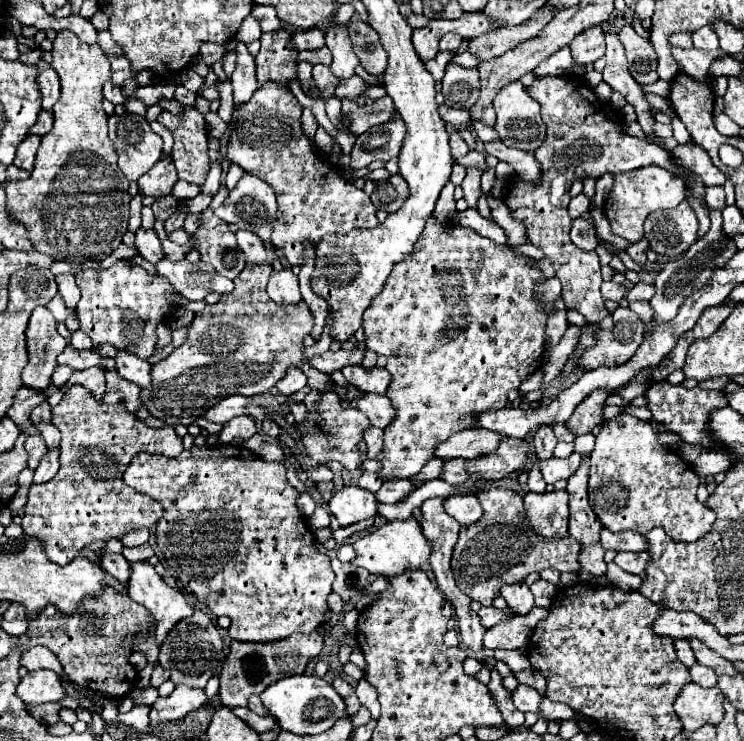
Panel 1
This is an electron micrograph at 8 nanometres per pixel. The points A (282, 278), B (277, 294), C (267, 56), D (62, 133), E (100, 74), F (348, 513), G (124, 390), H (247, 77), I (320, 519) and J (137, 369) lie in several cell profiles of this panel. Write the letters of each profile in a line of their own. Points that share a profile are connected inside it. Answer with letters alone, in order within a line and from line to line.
A B
C
D E
F
G
H
I
J

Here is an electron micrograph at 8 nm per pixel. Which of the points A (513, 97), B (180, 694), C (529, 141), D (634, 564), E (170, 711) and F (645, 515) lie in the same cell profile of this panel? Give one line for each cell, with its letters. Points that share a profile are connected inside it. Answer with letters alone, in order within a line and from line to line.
A C
B E
D
F

